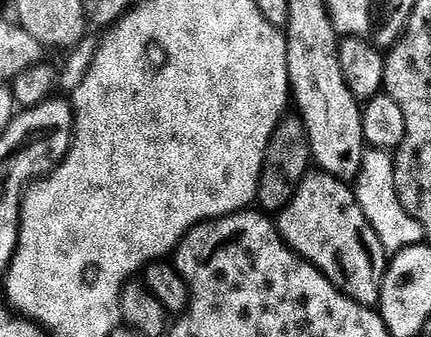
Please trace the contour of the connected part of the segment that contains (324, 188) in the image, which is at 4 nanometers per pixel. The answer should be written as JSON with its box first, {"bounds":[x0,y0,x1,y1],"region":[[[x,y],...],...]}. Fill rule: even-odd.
{"bounds":[278,171,390,306],"region":[[[323,171],[305,177],[292,202],[278,215],[278,228],[285,243],[322,271],[334,287],[360,305],[379,306],[390,257],[347,180]]]}

